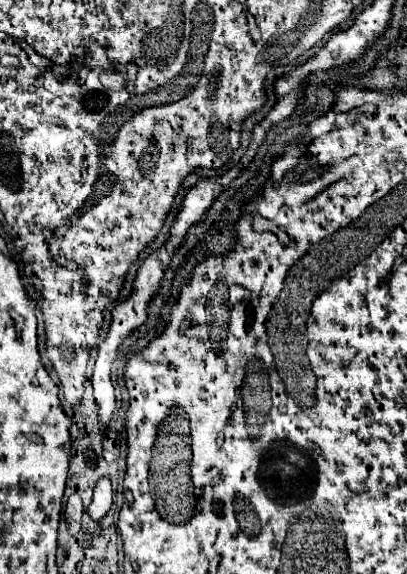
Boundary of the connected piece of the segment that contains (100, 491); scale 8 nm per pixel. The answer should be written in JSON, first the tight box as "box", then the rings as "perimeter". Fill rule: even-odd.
{"box":[88,476,112,524],"perimeter":[[[102,476],[98,482],[96,482],[96,488],[94,488],[94,496],[92,496],[92,502],[88,506],[88,516],[98,524],[110,510],[112,506],[112,484],[110,484],[110,476]]]}

